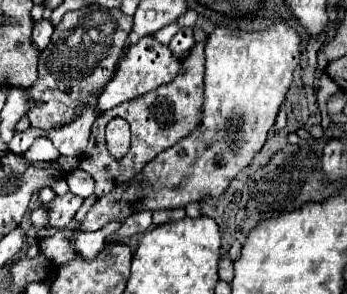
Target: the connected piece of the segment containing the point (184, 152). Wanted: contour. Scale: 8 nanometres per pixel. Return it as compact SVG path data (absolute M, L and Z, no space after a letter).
M276 19L272 29L254 35L234 35L232 31L218 27L206 41L206 69L204 69L204 103L202 103L202 121L196 129L178 141L174 147L166 149L154 161L150 161L138 177L114 187L108 195L100 197L94 207L88 211L86 219L74 231L98 231L112 221L126 221L130 215L140 211L160 211L160 209L178 209L188 203L202 201L204 197L220 197L230 181L250 165L252 157L266 143L266 135L272 129L280 105L292 83L292 73L300 59L300 35L288 21Z

